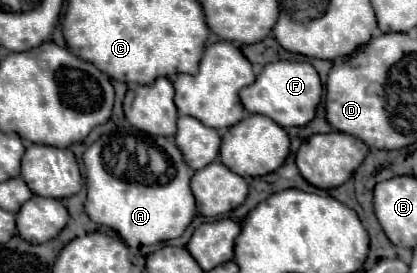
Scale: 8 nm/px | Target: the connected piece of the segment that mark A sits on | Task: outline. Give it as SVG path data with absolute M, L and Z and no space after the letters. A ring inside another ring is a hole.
M99 138L83 154L83 164L87 172L85 176L87 216L97 224L117 230L127 246L133 244L151 246L163 240L179 238L185 232L185 228L191 224L197 208L193 192L189 190L193 170L185 166L185 160L181 158L181 150L177 150L177 146L173 144L173 180L169 180L167 184L135 184L135 182L123 182L107 170L103 162L103 144L105 142Z

